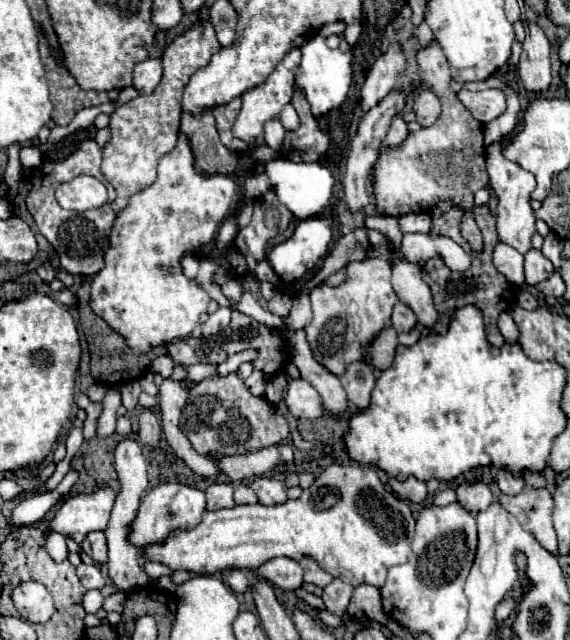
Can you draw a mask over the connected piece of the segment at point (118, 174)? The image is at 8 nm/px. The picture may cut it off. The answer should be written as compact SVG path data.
M199 22L193 28L185 30L181 36L177 36L163 54L163 80L155 88L153 94L137 96L129 100L127 104L119 106L111 114L111 142L103 148L103 162L101 162L101 174L105 180L115 188L117 198L111 206L115 206L115 212L123 210L131 196L135 196L139 190L145 190L151 186L157 178L157 164L163 154L169 154L175 148L177 136L179 136L179 114L181 114L181 96L183 90L195 70L205 66L209 58L219 52L221 44L217 42L215 30L211 22Z

